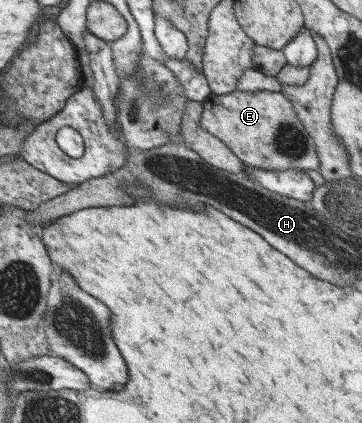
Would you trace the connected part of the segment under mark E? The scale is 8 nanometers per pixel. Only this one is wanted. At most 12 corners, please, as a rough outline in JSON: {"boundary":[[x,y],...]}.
{"boundary":[[209,94],[200,127],[245,166],[318,170],[288,95]]}

